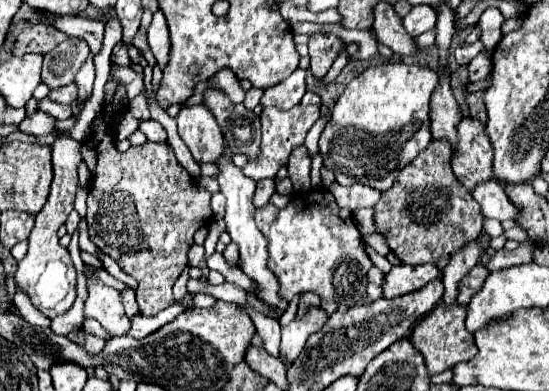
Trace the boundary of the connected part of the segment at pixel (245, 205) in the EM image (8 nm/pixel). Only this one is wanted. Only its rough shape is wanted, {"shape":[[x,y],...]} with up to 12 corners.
{"shape":[[220,157],[226,233],[240,249],[240,269],[274,319],[288,303],[266,267],[268,239],[254,223],[256,183]]}

